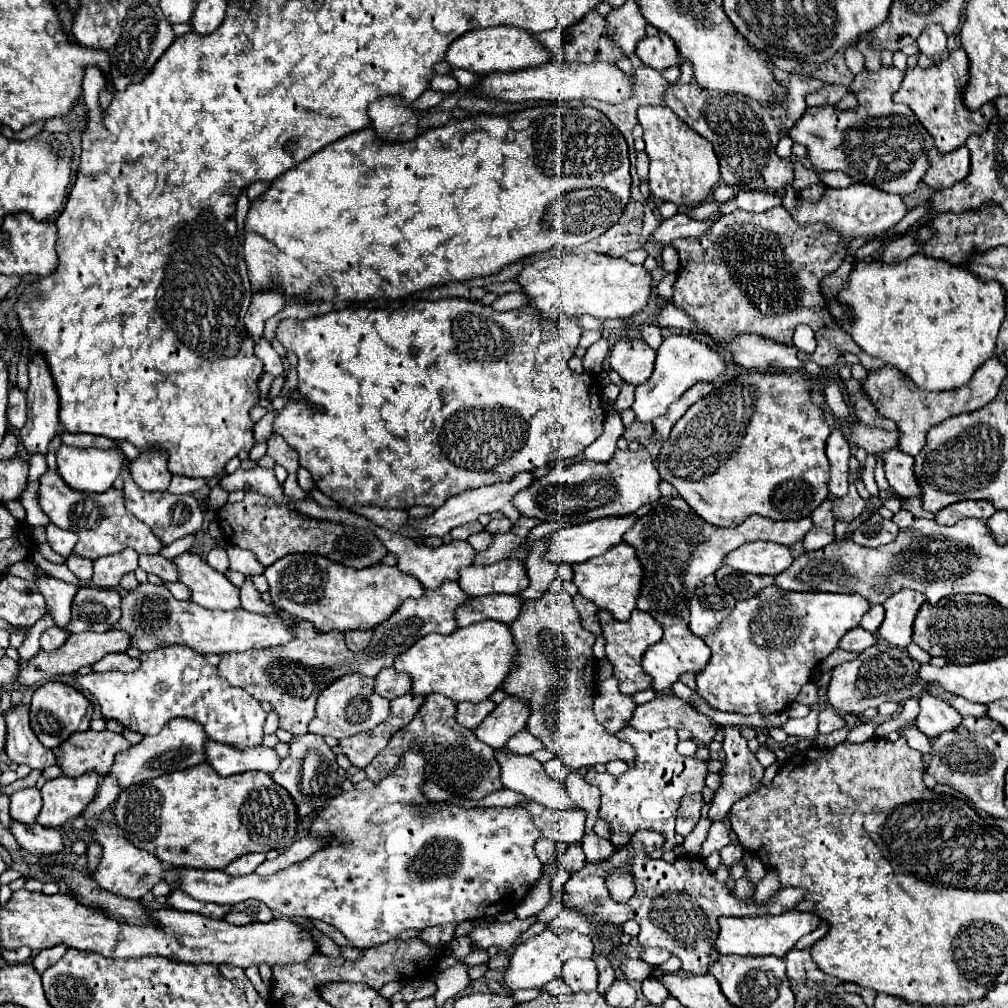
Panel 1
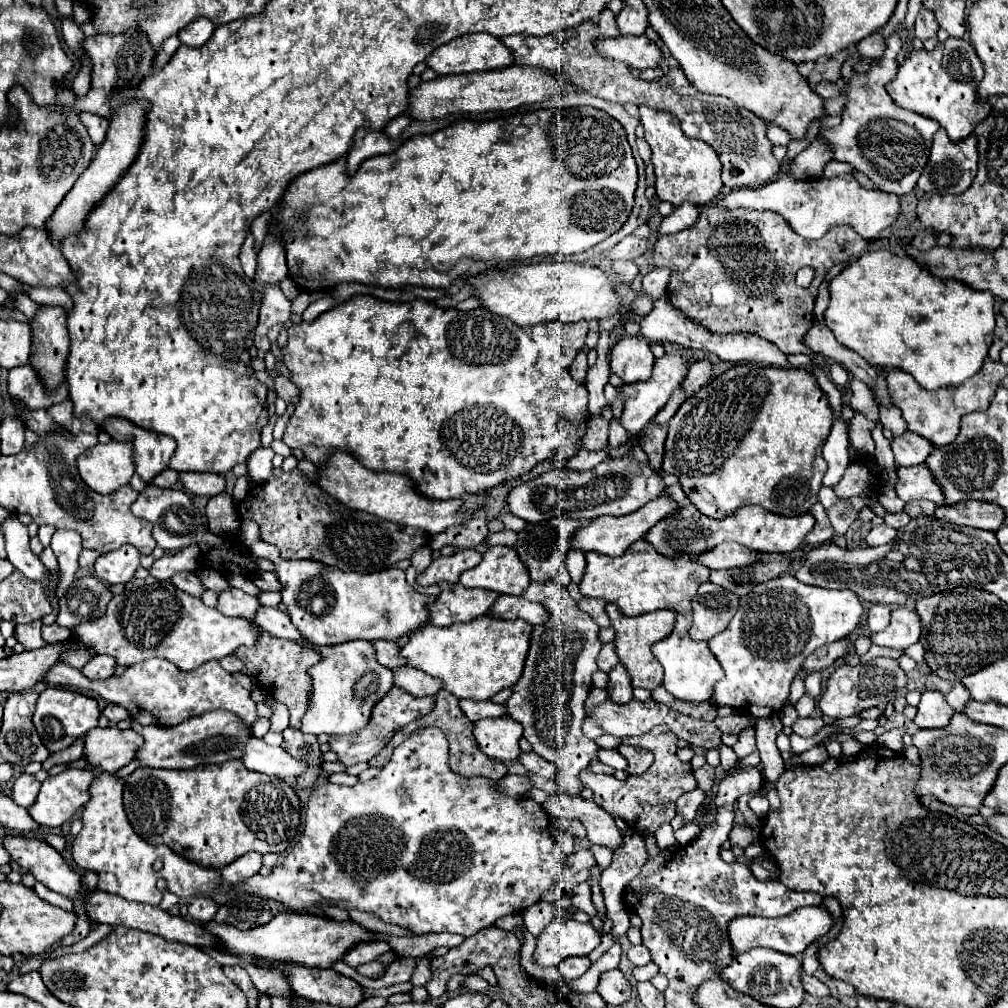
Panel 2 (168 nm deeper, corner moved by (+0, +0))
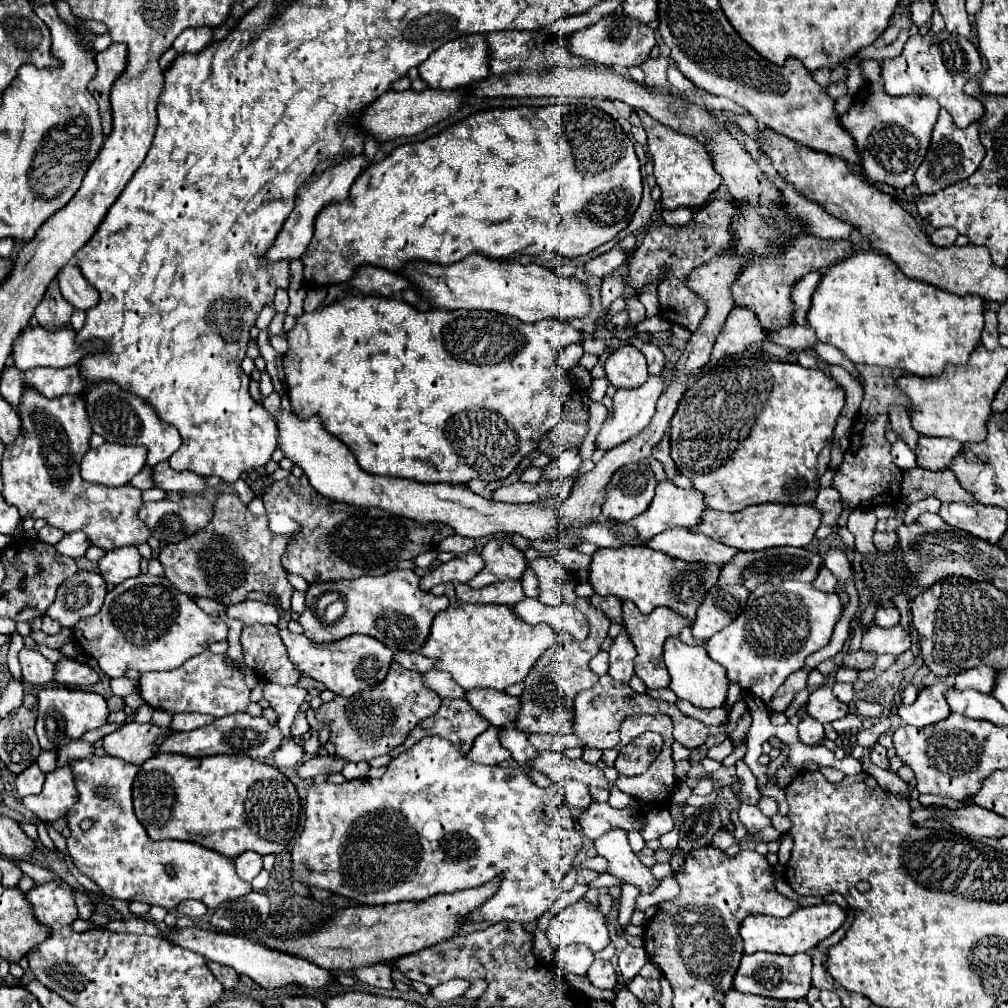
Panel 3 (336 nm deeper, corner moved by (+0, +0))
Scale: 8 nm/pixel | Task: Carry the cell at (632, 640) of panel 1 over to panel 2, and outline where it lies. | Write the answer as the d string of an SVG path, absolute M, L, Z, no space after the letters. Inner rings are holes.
M607 604L607 614L611 618L611 626L615 628L615 652L619 656L619 662L623 662L633 688L647 688L647 690L655 690L661 680L663 680L663 666L653 658L651 654L651 646L663 638L667 638L673 630L673 620L675 620L675 610L653 610L641 616L621 616L615 604Z

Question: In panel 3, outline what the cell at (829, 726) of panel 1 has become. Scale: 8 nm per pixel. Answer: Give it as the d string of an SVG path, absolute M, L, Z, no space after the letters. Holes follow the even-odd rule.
M805 716L801 722L799 722L799 738L803 744L819 744L823 740L823 724L815 722L815 718L811 716Z

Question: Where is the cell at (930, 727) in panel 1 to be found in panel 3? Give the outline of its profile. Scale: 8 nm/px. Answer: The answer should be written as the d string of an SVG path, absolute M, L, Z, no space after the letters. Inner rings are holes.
M945 682L933 684L929 688L923 688L915 700L915 704L911 706L899 706L899 718L905 724L923 728L929 726L933 722L939 722L941 718L947 718L951 714L945 698L943 698L943 690L949 690L951 686L947 686Z

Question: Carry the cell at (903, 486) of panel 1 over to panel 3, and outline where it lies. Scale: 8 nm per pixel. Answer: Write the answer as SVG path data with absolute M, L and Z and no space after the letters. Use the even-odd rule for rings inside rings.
M915 468L905 472L903 492L919 492L923 496L933 496L941 502L977 502L969 490L965 490L951 470L931 472L925 468Z

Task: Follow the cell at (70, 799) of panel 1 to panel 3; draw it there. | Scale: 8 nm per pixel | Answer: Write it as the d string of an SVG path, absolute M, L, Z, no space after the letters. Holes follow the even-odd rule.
M63 766L47 774L43 790L35 796L21 798L21 802L33 810L39 820L51 824L67 814L67 810L77 802L79 792L75 790L75 778L71 768Z

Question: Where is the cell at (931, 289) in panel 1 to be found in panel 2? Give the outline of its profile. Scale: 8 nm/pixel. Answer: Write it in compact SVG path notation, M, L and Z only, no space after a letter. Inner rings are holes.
M889 250L865 252L859 260L851 260L845 270L829 284L831 302L825 310L825 324L837 342L855 350L873 366L899 368L911 374L925 390L959 386L975 376L993 344L995 330L995 298L991 292L979 292L953 278L937 278L929 268L921 266L909 254L893 254Z

